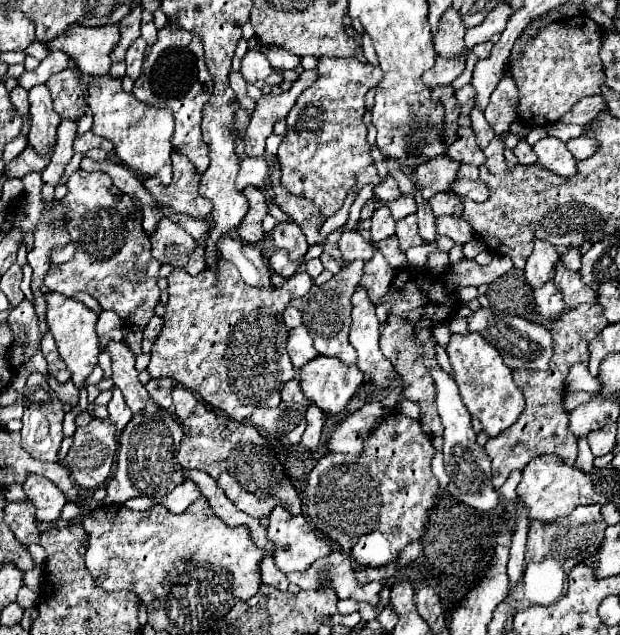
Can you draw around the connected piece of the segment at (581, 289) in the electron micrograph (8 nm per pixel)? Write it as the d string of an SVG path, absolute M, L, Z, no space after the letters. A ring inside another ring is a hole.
M561 263L555 267L553 283L563 293L563 301L565 301L567 309L575 309L581 303L597 301L597 293L593 293L593 289L589 289L587 285L581 283L579 273L569 273Z

